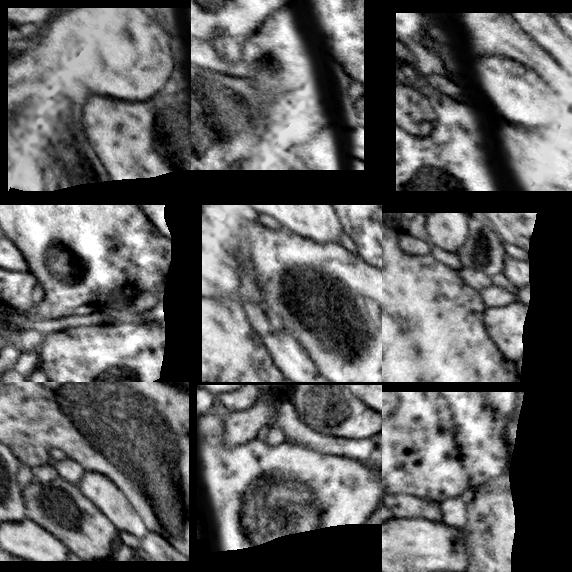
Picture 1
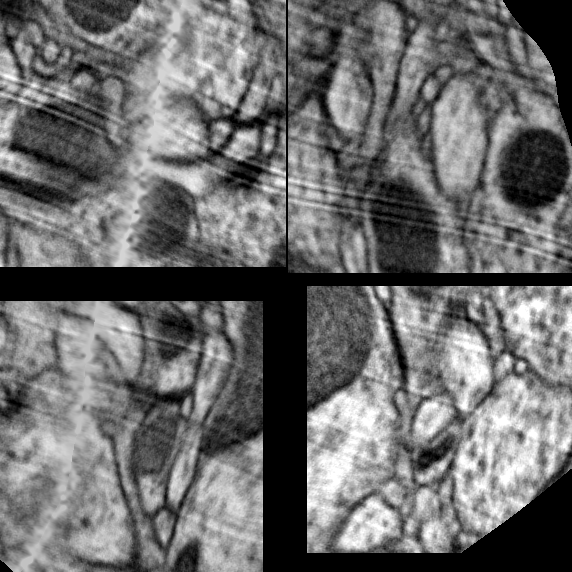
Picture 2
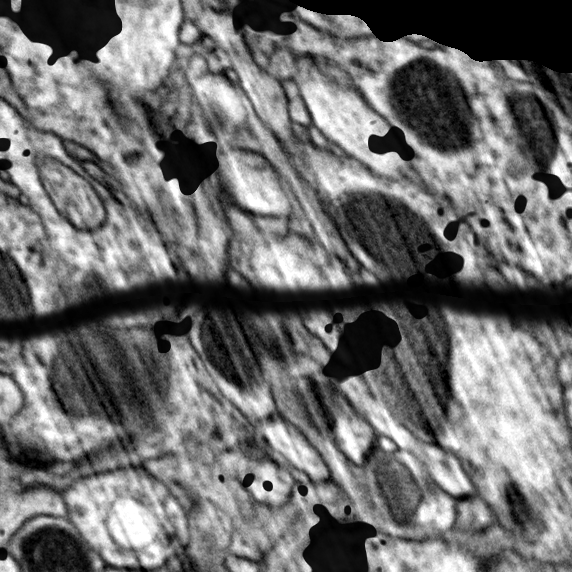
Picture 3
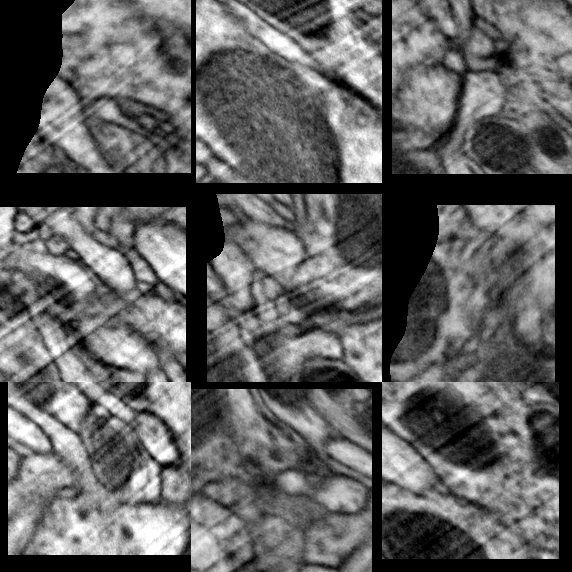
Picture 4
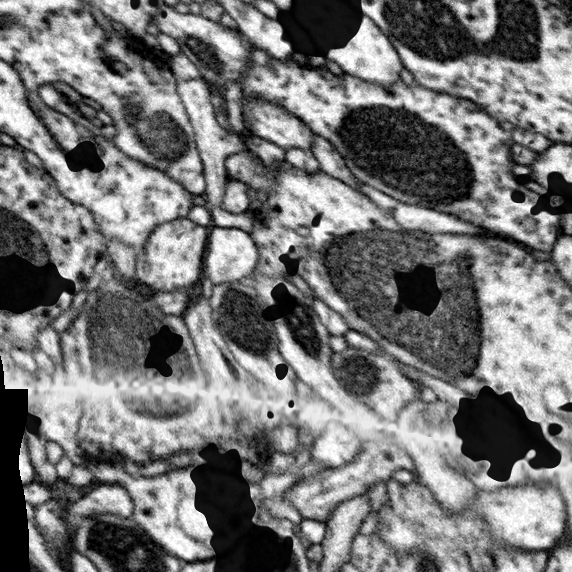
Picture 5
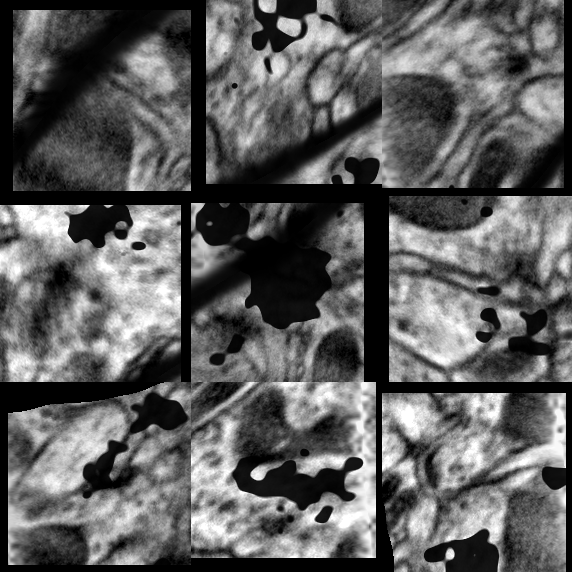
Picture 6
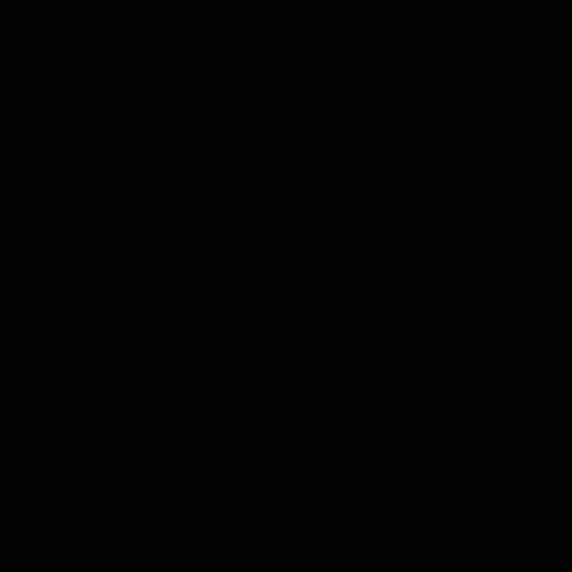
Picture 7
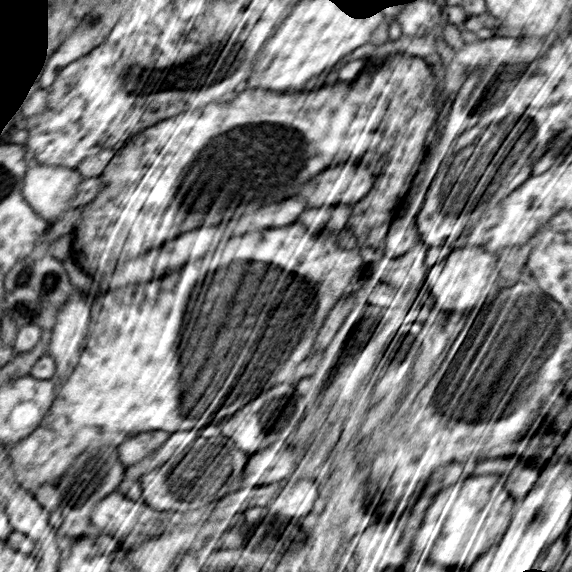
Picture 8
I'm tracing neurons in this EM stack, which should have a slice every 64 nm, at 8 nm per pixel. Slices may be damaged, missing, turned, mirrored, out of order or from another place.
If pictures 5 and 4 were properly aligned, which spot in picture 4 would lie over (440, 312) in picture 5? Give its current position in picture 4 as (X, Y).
(299, 159)

